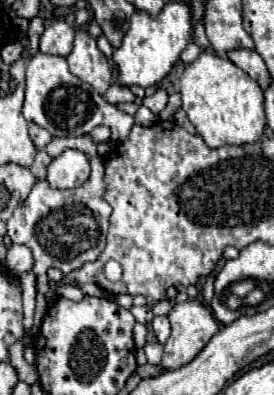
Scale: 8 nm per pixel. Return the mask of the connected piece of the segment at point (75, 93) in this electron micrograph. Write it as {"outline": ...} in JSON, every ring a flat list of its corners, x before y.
{"outline":[[37,52,29,66,27,66,27,88,25,88,25,104,23,104,23,116,29,122,35,122,51,132,51,136,81,136,91,132,95,126,105,124,113,132,113,142,119,144,123,138,127,138,131,126,135,124,135,118,123,112,121,108,109,104,103,100,103,96,93,88,87,86,87,82,75,78,63,56,43,54]]}

